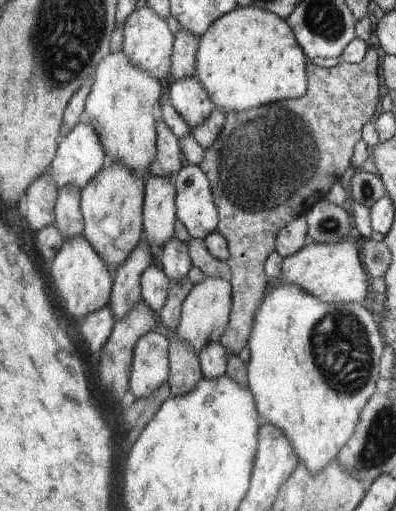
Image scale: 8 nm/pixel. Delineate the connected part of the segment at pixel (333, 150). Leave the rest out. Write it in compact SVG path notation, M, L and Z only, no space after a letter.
M370 46L359 64L343 62L335 67L320 67L309 62L306 66L307 92L301 98L267 103L246 111L228 112L217 140L211 148L205 150L205 157L199 166L210 182L213 202L218 212L216 231L226 240L230 254L226 263L232 274L231 316L225 332L218 340L229 355L238 356L249 342L255 313L259 310L269 284L264 264L267 257L276 252L278 232L324 199L329 189L352 164L355 145L362 140L363 125L373 118L380 99L377 71L379 56L375 49Z

